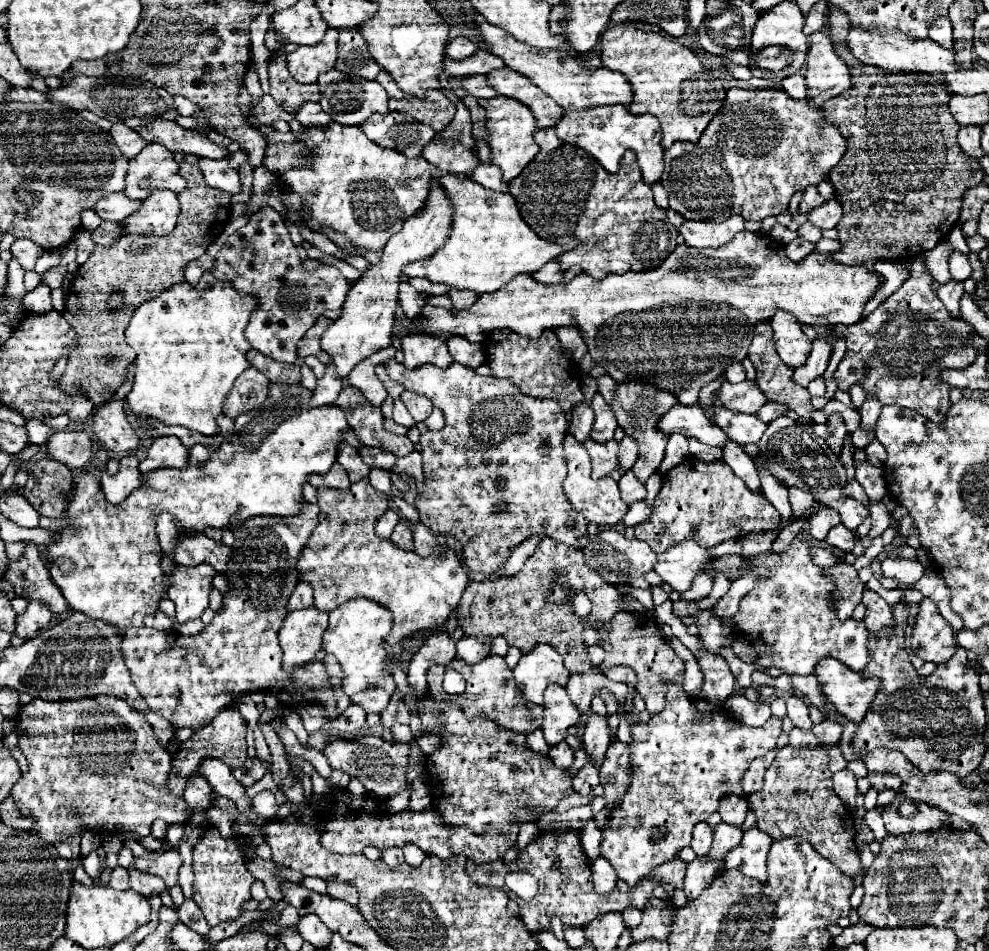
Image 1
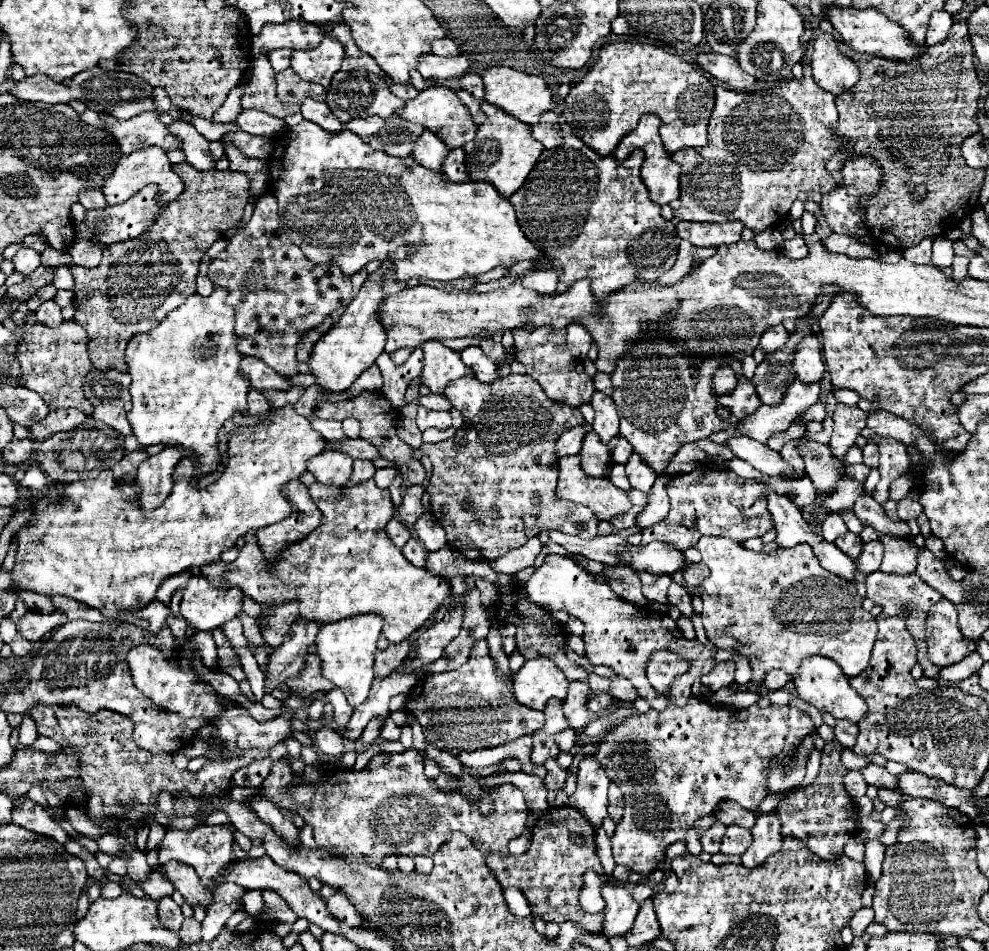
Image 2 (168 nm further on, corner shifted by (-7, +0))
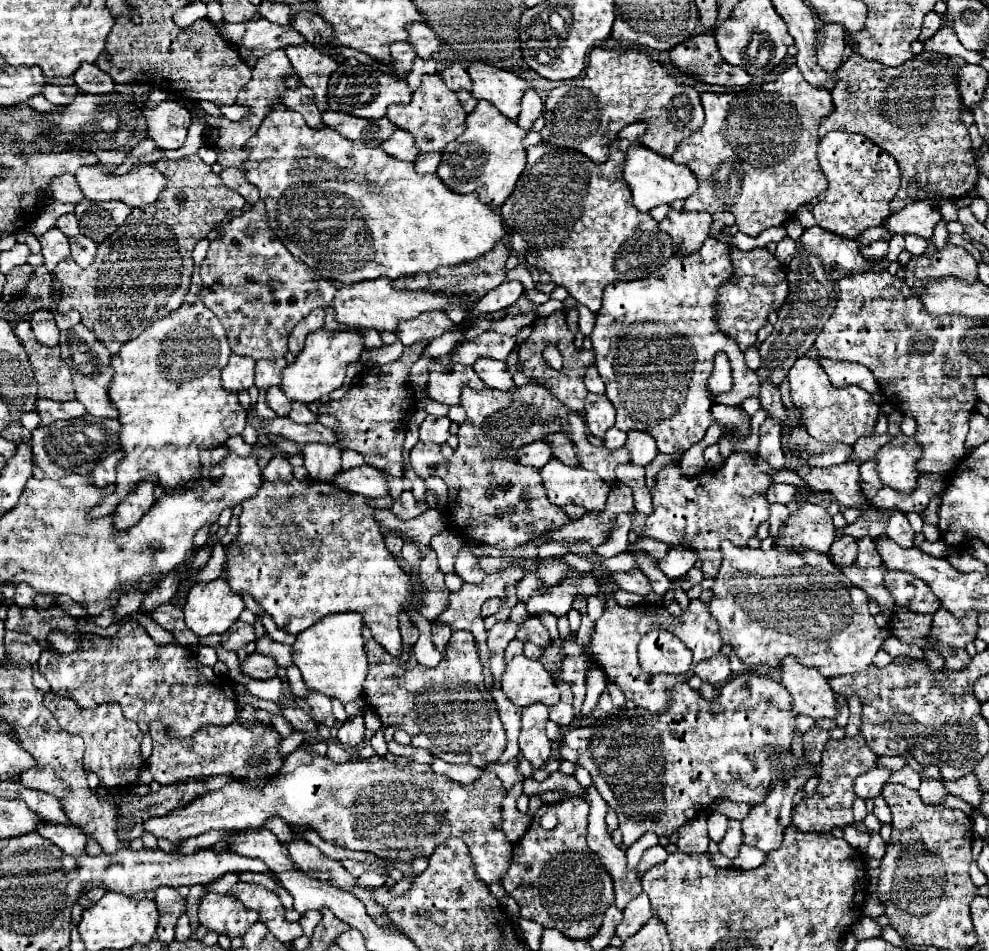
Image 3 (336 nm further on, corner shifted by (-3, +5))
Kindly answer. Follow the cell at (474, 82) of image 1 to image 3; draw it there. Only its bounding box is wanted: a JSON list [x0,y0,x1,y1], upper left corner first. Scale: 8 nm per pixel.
[440,64,472,90]

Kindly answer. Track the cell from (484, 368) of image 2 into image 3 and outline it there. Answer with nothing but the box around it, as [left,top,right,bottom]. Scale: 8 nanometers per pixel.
[474,358,514,390]

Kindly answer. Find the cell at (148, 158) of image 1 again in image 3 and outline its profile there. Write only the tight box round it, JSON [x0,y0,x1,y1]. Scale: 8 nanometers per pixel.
[76,164,166,208]

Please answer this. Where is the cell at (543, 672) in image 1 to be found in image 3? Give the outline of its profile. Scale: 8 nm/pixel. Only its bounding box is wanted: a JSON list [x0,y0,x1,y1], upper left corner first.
[502,654,560,706]

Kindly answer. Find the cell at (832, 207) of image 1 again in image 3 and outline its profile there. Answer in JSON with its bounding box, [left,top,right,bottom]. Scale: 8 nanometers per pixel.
[812,130,900,238]

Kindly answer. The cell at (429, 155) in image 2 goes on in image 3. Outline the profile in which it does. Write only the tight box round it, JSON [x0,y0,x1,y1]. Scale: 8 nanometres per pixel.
[382,128,420,162]

